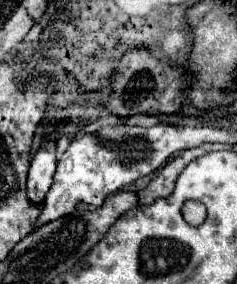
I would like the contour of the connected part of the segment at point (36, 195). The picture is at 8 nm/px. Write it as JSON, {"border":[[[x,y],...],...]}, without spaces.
{"border":[[[50,138],[42,140],[40,150],[34,154],[28,172],[28,200],[32,204],[42,204],[56,170],[56,142]]]}

